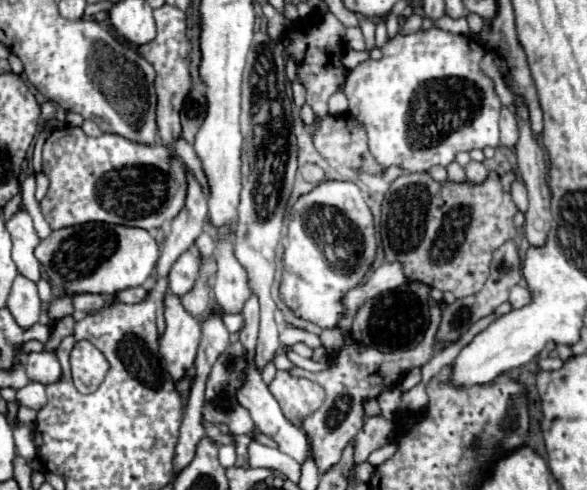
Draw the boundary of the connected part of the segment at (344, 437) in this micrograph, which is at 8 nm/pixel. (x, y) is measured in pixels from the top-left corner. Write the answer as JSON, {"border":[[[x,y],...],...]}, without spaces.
{"border":[[[434,304],[434,306],[430,306],[430,326],[426,330],[426,336],[414,350],[400,350],[400,352],[386,354],[376,348],[356,344],[356,340],[352,340],[352,338],[346,338],[344,344],[340,346],[340,350],[328,360],[328,366],[322,372],[308,372],[300,366],[292,366],[292,370],[290,370],[292,376],[308,378],[326,390],[326,400],[324,400],[322,408],[318,408],[312,416],[308,416],[300,422],[300,426],[306,430],[306,434],[312,440],[314,462],[320,470],[326,470],[332,464],[336,464],[340,460],[340,452],[354,440],[356,432],[362,428],[364,418],[366,418],[364,404],[370,398],[378,398],[386,388],[396,386],[408,370],[422,368],[432,358],[432,342],[434,342],[438,324],[440,324],[440,306]]]}

